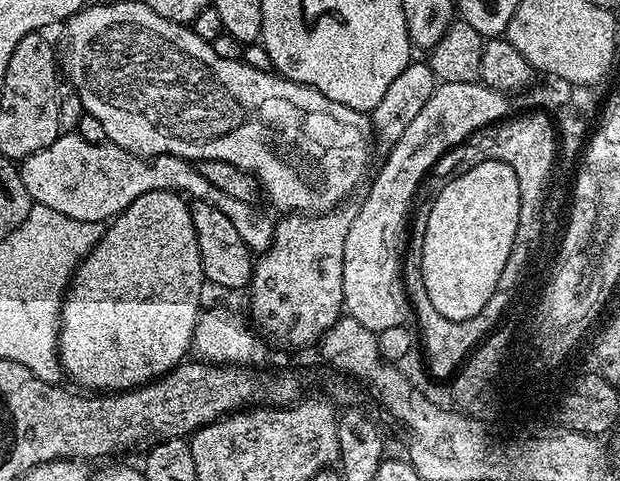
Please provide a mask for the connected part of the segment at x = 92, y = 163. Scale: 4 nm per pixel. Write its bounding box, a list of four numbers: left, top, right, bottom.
[20,132,274,252]

